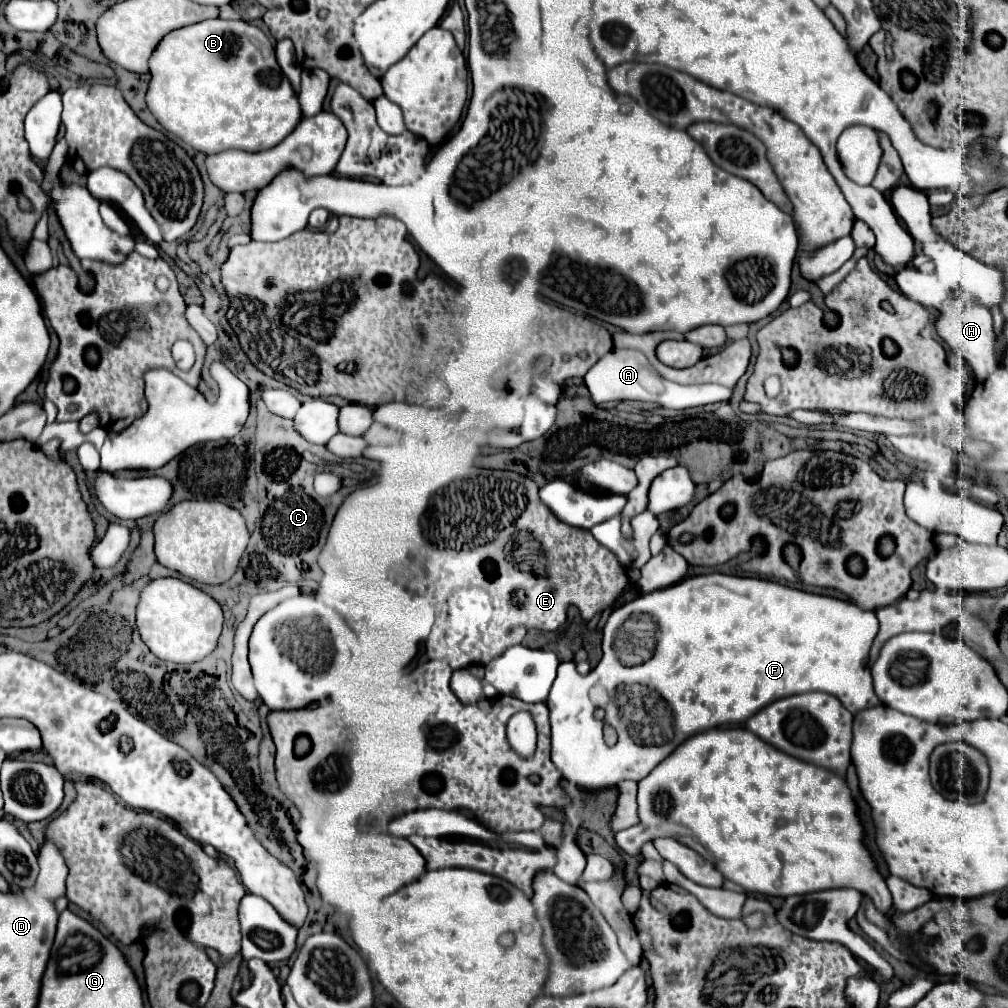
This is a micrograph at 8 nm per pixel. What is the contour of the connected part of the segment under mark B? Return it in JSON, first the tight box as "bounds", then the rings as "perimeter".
{"bounds":[146,19,302,155],"perimeter":[[[206,19],[168,33],[150,57],[150,73],[152,81],[146,95],[148,109],[164,129],[176,133],[182,141],[206,155],[226,149],[272,149],[288,137],[302,119],[298,93],[292,89],[288,77],[284,77],[276,61],[274,45],[258,27],[246,21]]]}

